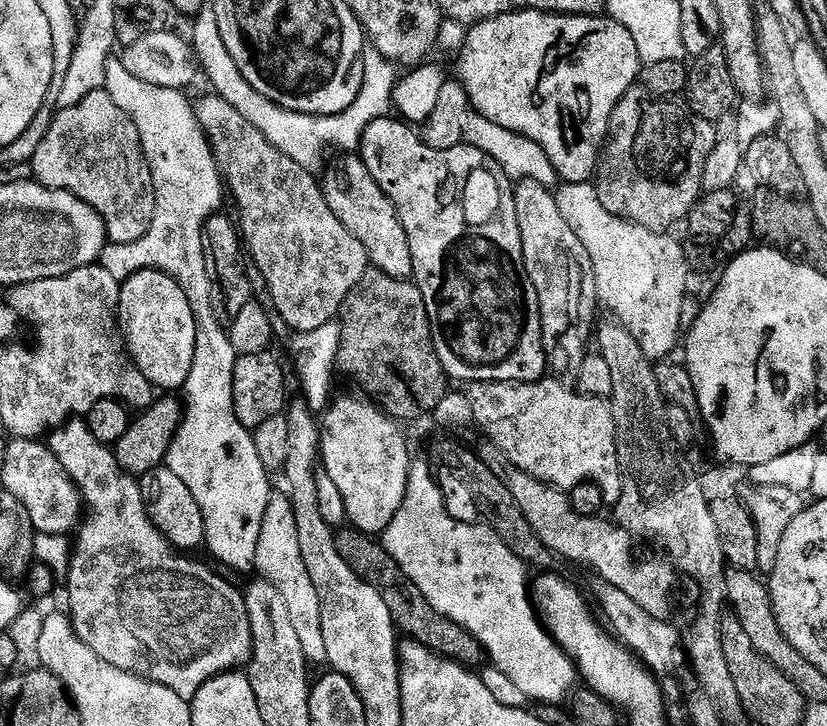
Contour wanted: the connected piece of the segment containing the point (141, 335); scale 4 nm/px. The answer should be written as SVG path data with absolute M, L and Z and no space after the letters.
M143 268L121 283L118 315L128 352L152 387L157 390L183 389L194 366L196 319L180 283L164 272Z

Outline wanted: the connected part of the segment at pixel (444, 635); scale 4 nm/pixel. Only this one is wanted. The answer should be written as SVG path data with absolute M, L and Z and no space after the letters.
M348 526L336 532L336 545L338 554L342 554L342 558L346 558L349 566L367 584L374 586L382 594L386 606L390 606L390 614L394 618L397 629L405 637L415 640L418 644L425 644L437 656L454 660L458 664L476 666L472 664L485 663L486 653L483 646L462 626L458 626L450 618L446 618L432 609L430 602L426 602L422 590L418 590L418 586L414 586L414 582L410 578L406 578L406 574L398 566L398 562L394 562L394 558L386 551L379 539Z

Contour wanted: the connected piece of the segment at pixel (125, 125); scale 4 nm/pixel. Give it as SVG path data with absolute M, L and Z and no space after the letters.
M106 90L86 94L78 106L60 108L57 113L57 116L51 117L50 130L46 130L46 138L42 138L30 163L36 183L69 192L86 202L86 206L93 208L102 218L111 243L138 242L150 230L156 209L156 187L140 141L138 126L134 126L126 110L122 110L122 106L118 106L118 102L114 102Z

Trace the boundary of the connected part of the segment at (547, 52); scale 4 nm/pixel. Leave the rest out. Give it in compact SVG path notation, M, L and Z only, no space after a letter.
M525 10L523 12L507 12L489 20L482 20L479 24L471 25L464 37L464 76L462 83L472 99L472 107L477 113L490 122L498 122L498 126L506 126L506 130L514 130L542 146L554 166L557 177L566 184L586 184L597 175L602 149L608 138L608 130L612 122L612 115L618 102L637 83L636 75L642 69L642 61L638 54L638 46L630 36L630 30L607 15L598 16L565 16L555 12L537 12Z

